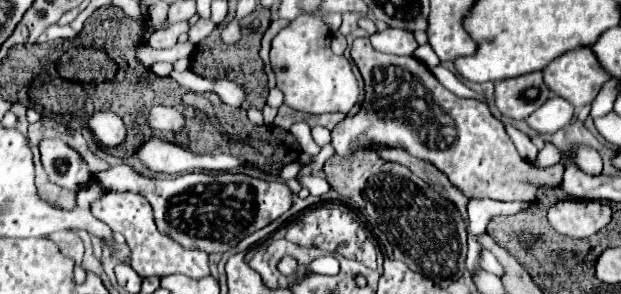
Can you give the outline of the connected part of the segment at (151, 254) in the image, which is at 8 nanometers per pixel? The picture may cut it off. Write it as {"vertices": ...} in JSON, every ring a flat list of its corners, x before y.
{"vertices":[[106,192,98,202,92,204,92,214,108,224,112,230,124,234,130,246,130,263,140,276,170,276,170,274,186,274,190,278,204,278,208,274,208,254,202,250,182,248,172,238,160,234,154,224,152,208,140,194,134,192]]}

